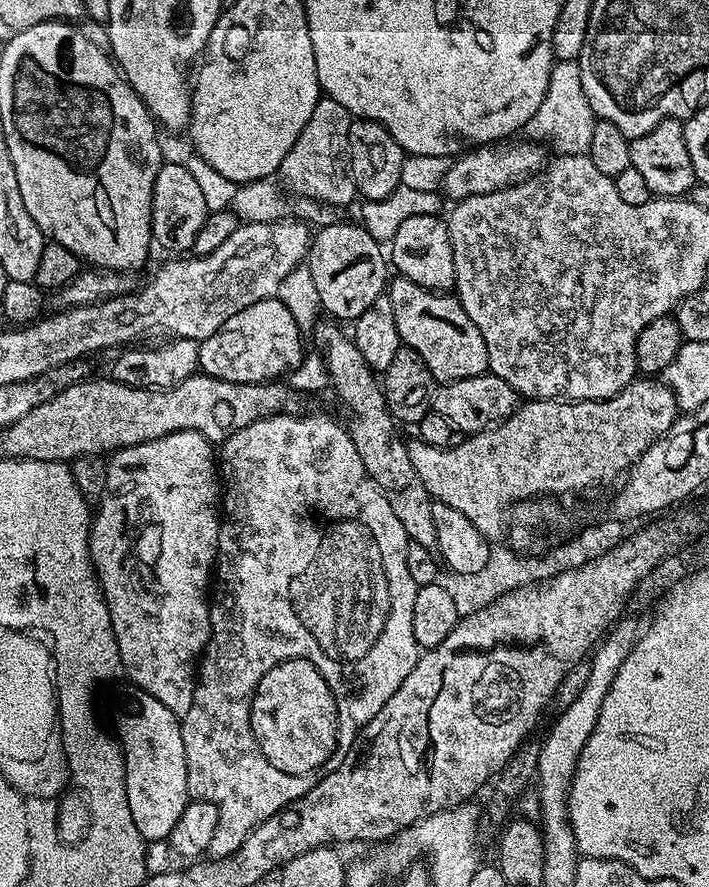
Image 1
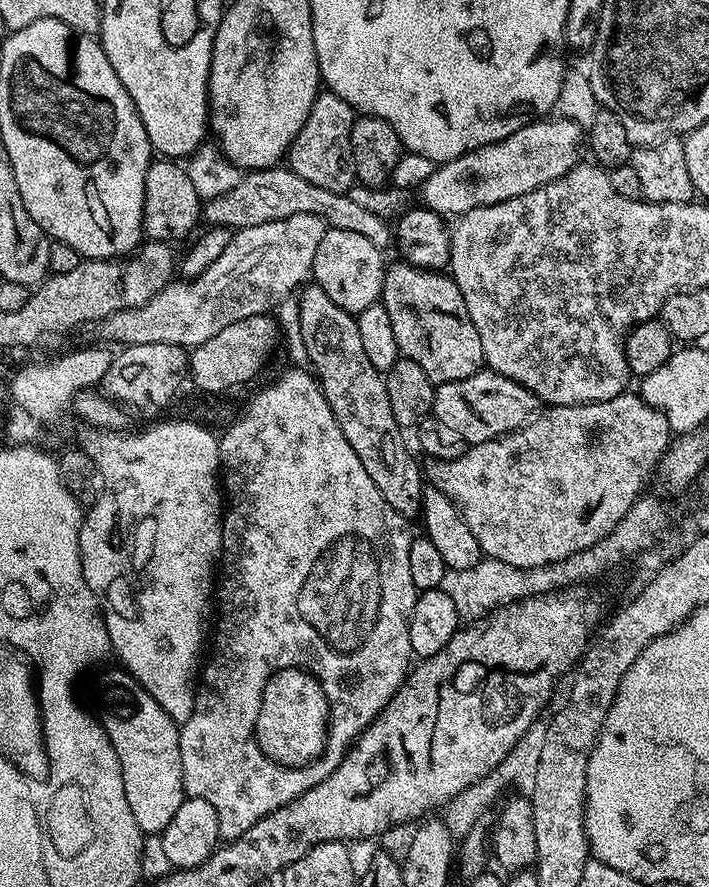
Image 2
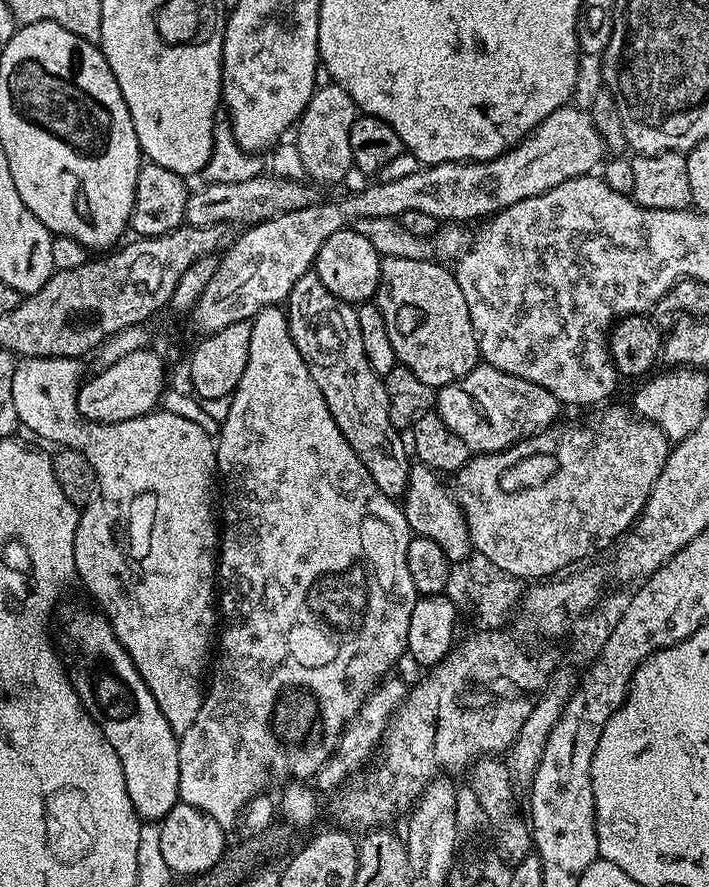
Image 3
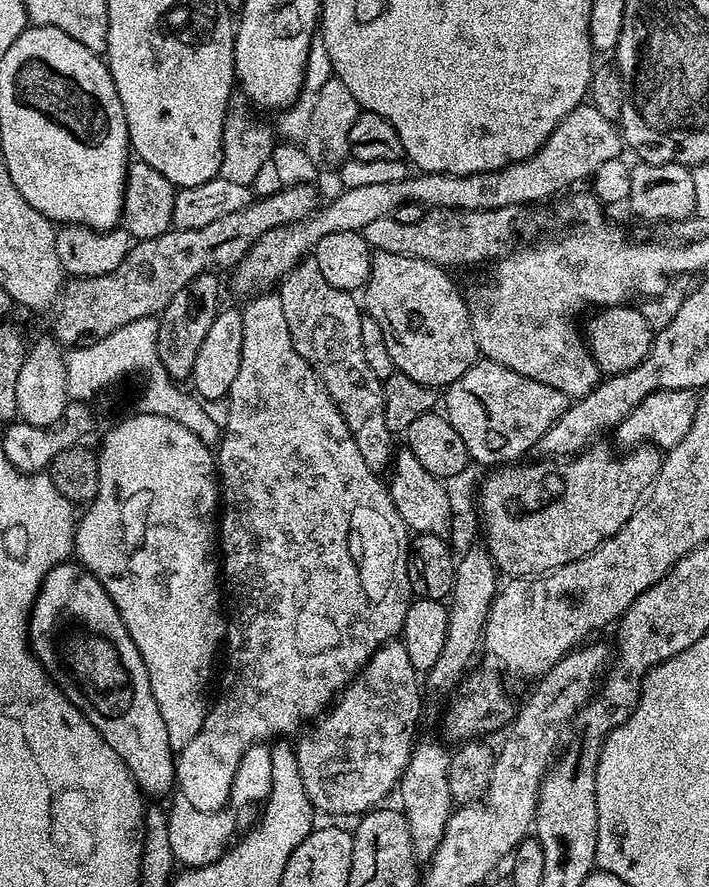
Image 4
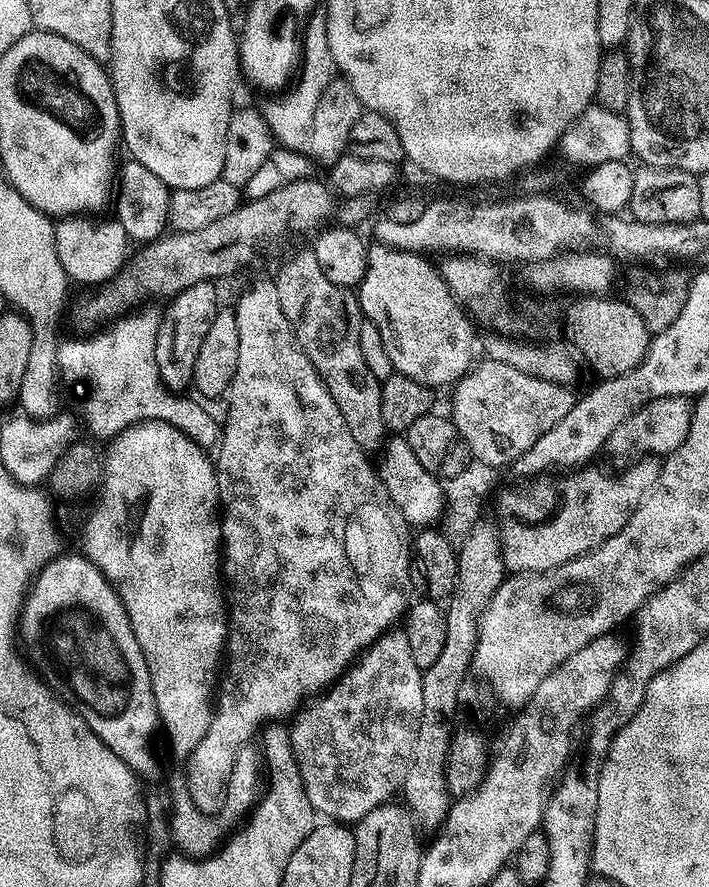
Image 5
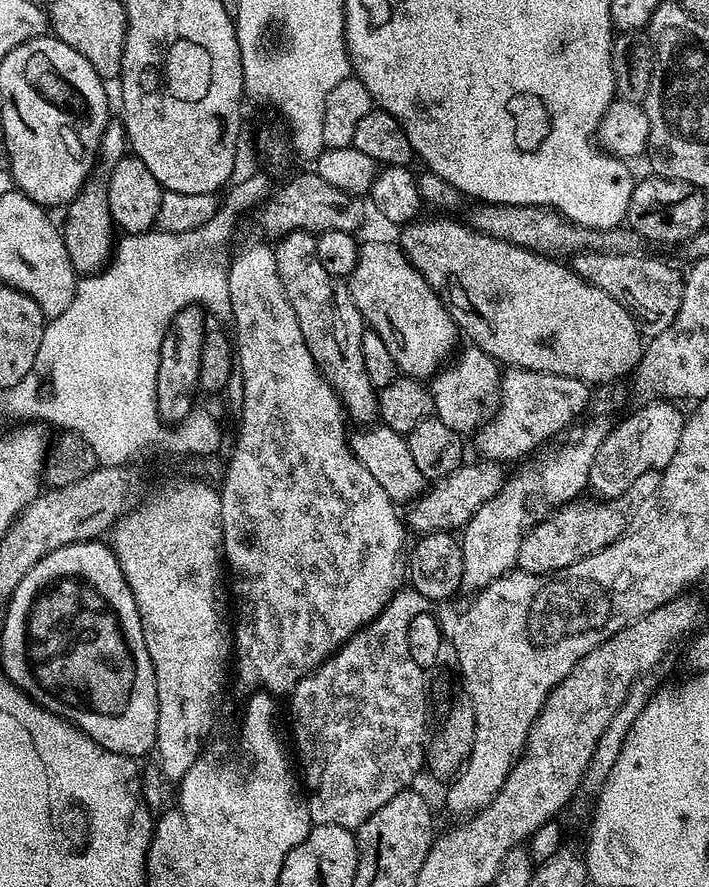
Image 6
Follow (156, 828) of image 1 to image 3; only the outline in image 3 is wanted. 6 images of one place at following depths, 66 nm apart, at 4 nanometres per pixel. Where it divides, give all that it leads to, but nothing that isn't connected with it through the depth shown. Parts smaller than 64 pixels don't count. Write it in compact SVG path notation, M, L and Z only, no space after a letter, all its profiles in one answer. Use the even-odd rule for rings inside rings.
M99 610L93 612L76 612L68 620L64 632L68 635L68 644L77 652L70 660L70 679L72 689L78 694L82 706L98 722L98 726L106 734L106 742L114 746L114 754L122 762L122 774L126 774L126 794L130 794L130 802L134 802L134 810L141 821L160 822L170 814L170 810L180 799L178 790L178 750L180 741L174 730L170 730L170 722L166 722L161 704L154 702L154 694L142 682L142 674L138 674L138 666L126 654L122 642L112 629L112 623Z

